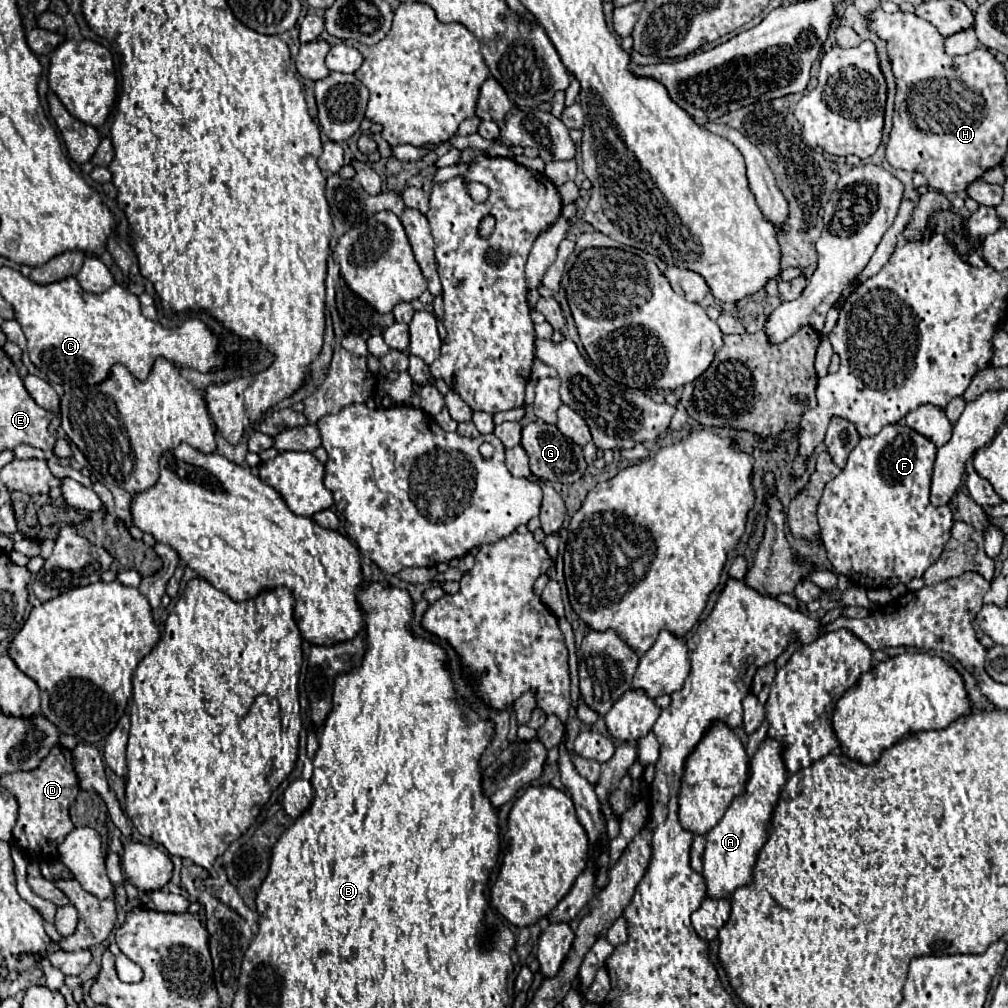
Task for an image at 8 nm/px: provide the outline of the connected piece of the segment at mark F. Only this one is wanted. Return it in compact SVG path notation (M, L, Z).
M901 422L887 424L877 436L861 438L849 454L845 468L827 482L817 508L821 540L835 570L845 574L855 586L865 588L865 578L875 578L875 582L883 580L885 584L909 584L913 578L921 578L941 556L943 546L951 538L953 514L949 506L933 506L929 502L935 452L937 446L909 426Z

